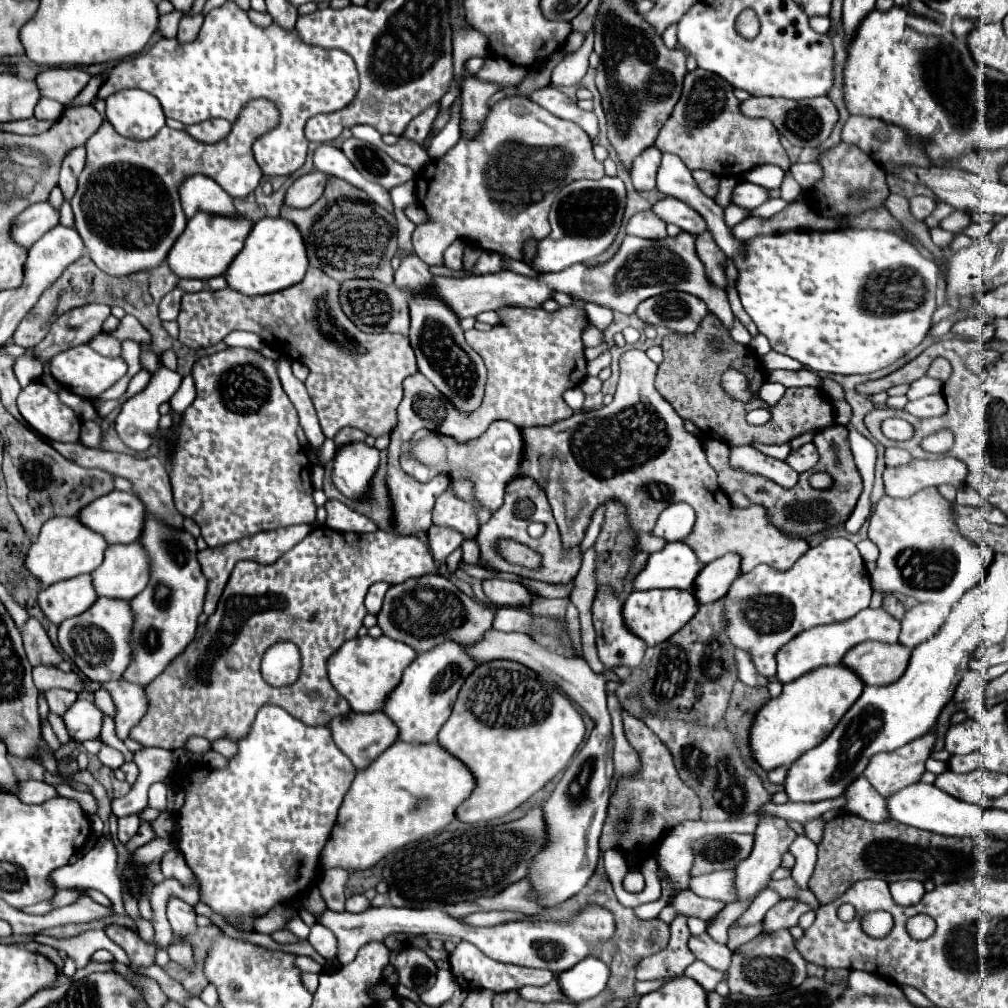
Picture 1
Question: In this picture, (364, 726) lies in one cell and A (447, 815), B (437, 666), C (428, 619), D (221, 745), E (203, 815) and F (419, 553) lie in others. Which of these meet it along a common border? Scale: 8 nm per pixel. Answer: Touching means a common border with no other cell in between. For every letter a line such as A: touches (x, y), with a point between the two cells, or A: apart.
A: touches (378, 755)
B: touches (392, 722)
C: apart
D: apart
E: touches (340, 749)
F: touches (337, 715)

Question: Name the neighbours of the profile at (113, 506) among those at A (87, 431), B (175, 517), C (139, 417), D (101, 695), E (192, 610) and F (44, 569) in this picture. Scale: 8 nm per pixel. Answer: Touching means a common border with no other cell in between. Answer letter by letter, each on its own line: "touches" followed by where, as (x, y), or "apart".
A: apart
B: touches (139, 499)
C: apart
D: apart
E: touches (142, 525)
F: touches (91, 530)

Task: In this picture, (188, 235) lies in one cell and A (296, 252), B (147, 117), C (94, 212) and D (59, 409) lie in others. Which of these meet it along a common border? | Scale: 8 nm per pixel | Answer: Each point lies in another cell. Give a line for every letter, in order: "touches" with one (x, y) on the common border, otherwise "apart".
A: touches (239, 250)
B: apart
C: touches (176, 239)
D: apart

